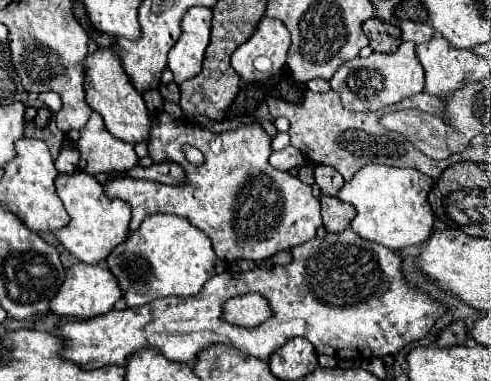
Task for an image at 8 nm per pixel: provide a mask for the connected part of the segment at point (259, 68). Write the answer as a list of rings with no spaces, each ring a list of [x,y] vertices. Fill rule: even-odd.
[[[262,17],[256,33],[232,53],[232,67],[248,83],[266,81],[284,69],[288,47],[288,29],[278,19]]]

